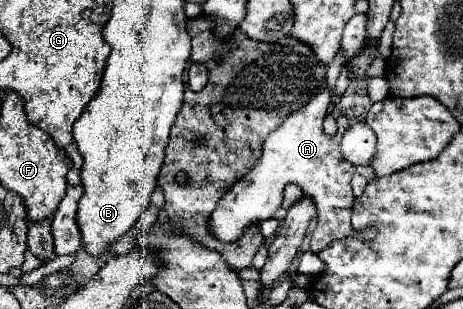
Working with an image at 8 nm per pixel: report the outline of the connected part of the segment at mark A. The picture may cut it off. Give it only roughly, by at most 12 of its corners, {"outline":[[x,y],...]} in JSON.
{"outline":[[330,92],[292,112],[216,204],[208,232],[236,242],[274,218],[286,184],[317,208],[310,250],[351,226],[354,166],[322,132]]}

